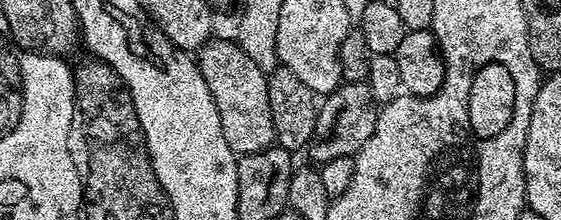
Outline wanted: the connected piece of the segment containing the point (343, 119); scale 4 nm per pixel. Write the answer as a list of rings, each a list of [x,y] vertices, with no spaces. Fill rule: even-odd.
[[[367,82],[342,83],[335,91],[328,93],[318,107],[316,128],[307,145],[310,161],[322,164],[333,158],[356,155],[374,133],[378,111]]]

